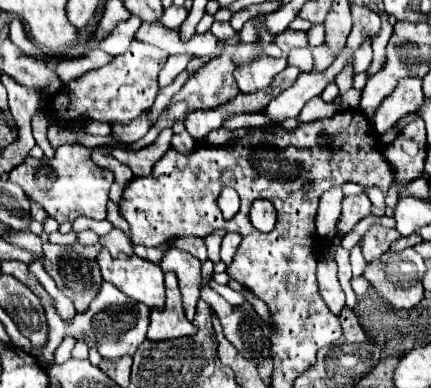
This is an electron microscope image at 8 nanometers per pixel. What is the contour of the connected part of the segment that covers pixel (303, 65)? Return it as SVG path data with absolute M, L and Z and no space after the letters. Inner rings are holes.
M303 48L293 49L288 55L288 65L296 66L303 72L312 70L314 62L311 51Z

